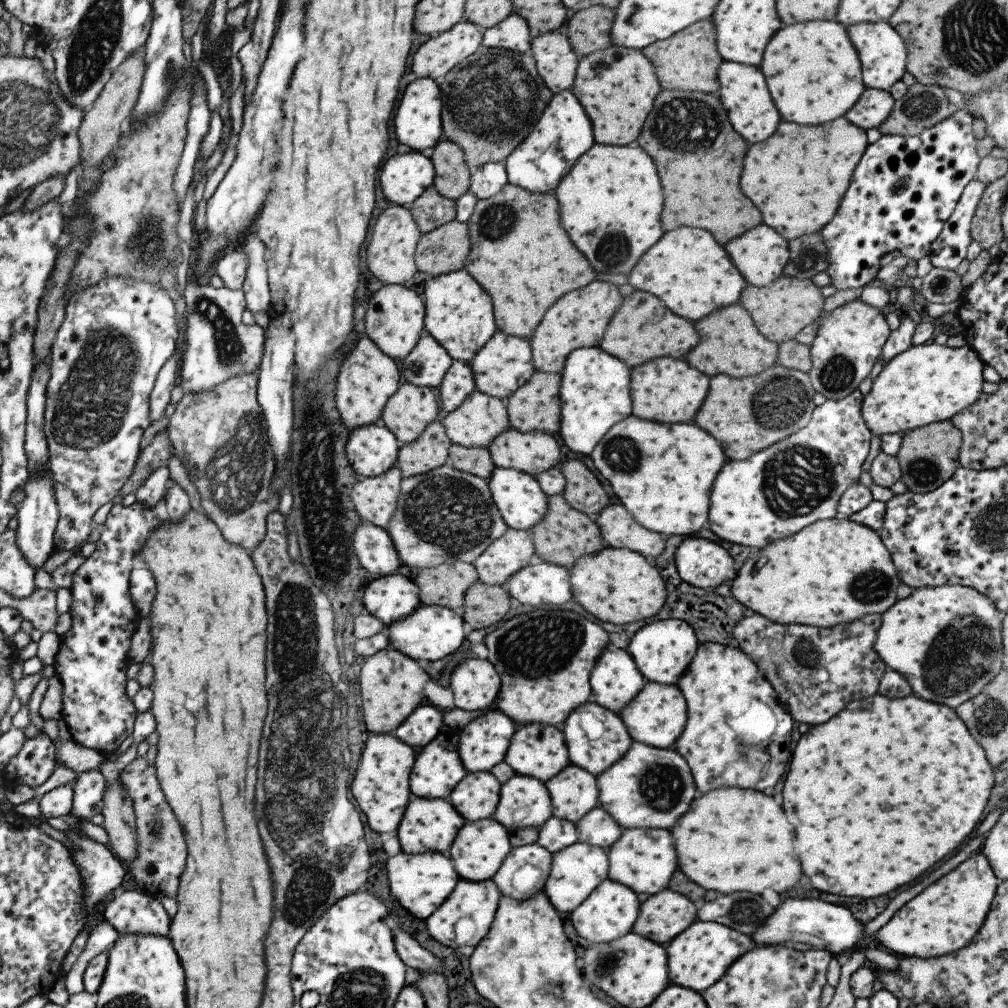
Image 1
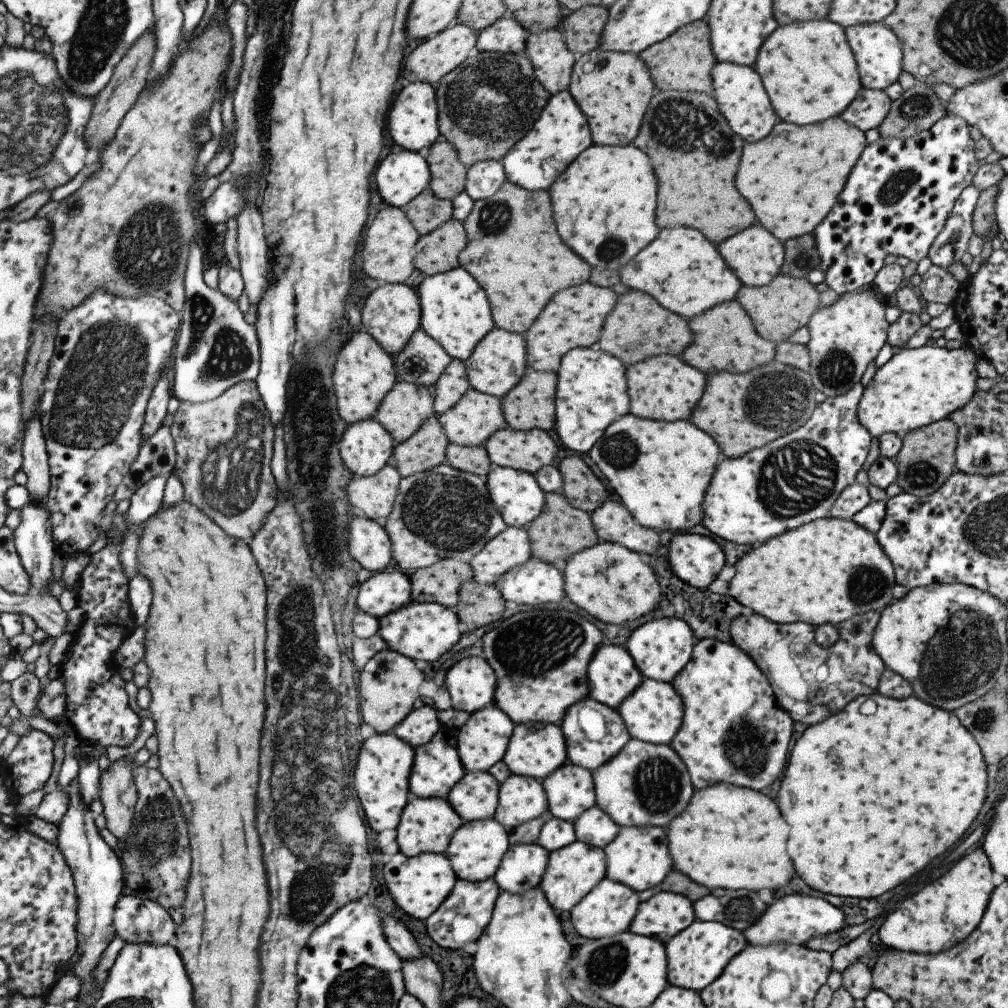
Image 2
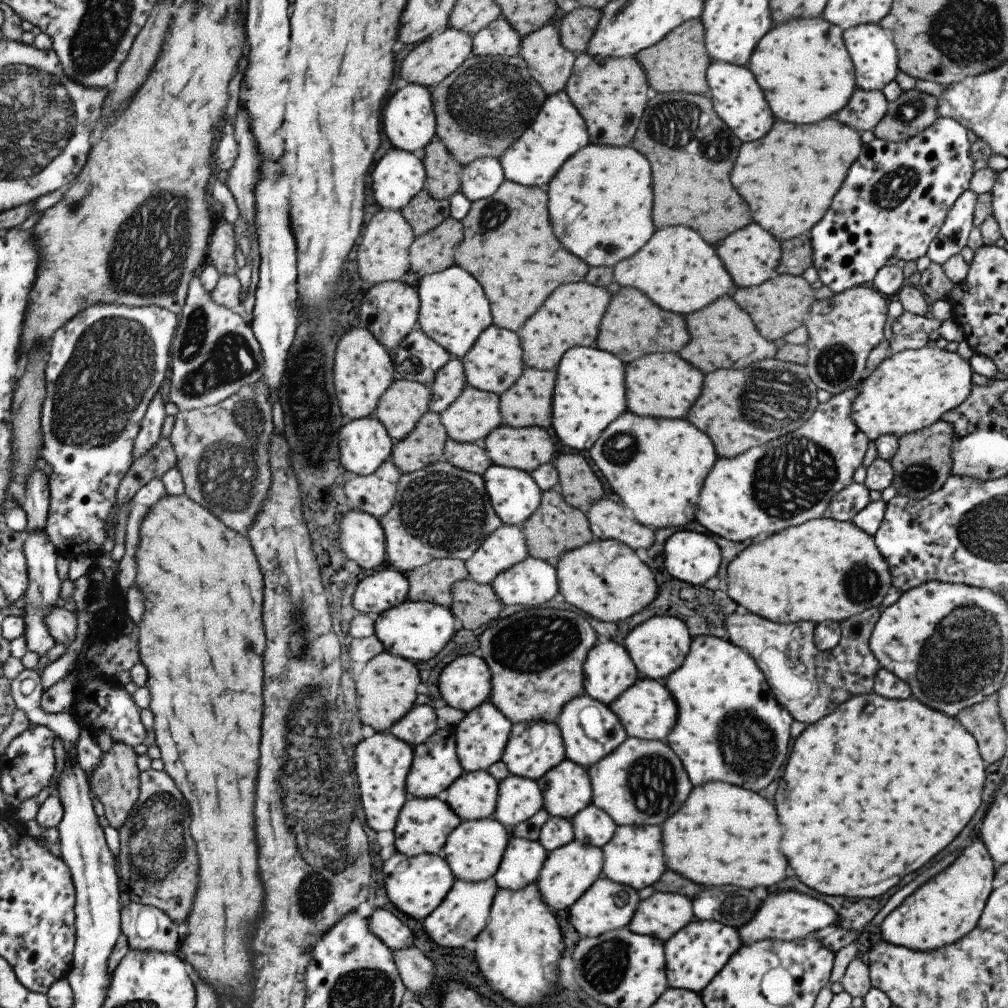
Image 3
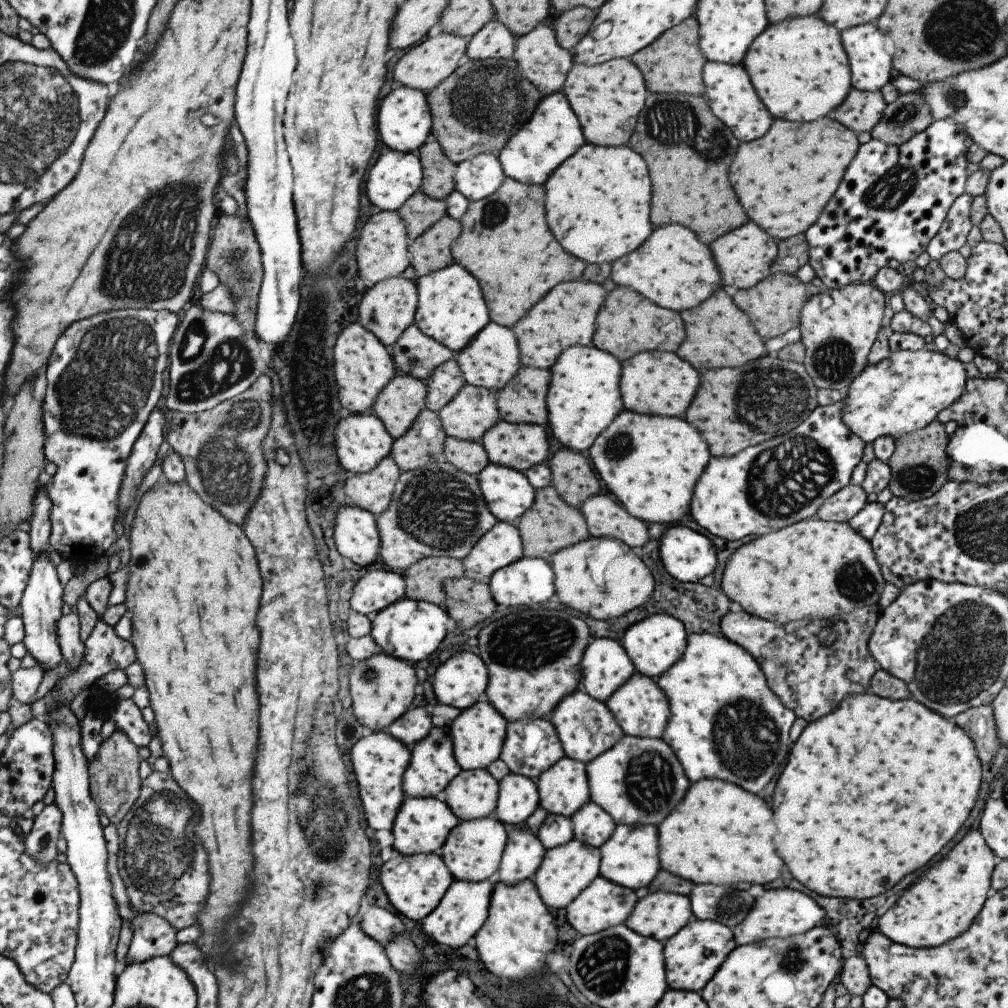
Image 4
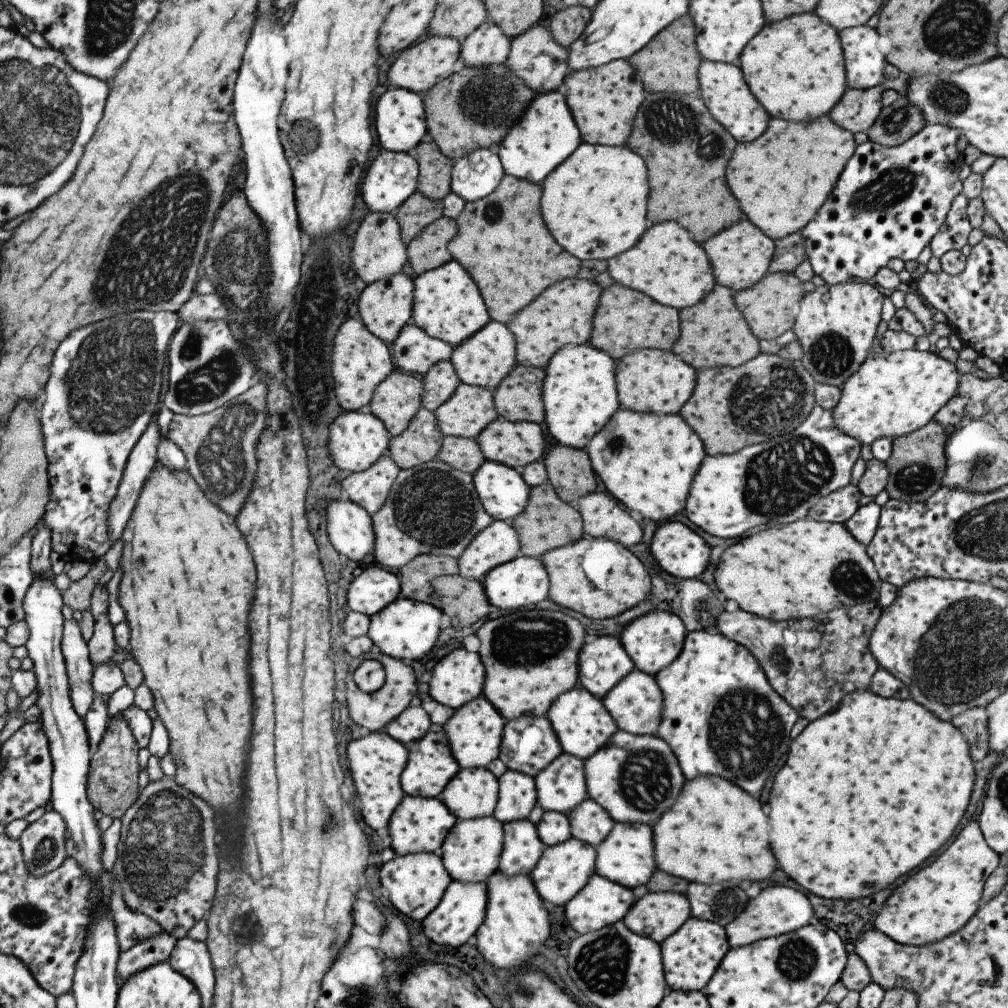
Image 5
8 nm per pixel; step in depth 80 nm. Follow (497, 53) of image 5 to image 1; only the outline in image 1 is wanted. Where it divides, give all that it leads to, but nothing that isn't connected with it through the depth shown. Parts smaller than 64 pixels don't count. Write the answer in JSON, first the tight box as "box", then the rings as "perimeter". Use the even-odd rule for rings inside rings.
{"box":[480,12,531,53],"perimeter":[[[512,12],[497,25],[482,30],[480,46],[529,53],[530,40],[531,36],[527,23],[523,17]]]}

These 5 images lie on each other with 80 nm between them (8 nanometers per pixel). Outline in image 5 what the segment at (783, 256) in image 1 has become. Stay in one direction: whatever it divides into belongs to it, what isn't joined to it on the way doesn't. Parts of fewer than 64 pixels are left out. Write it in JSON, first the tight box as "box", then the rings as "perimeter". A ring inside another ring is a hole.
{"box":[701,222,774,290],"perimeter":[[[739,222],[711,235],[701,244],[712,268],[717,285],[733,290],[741,290],[753,286],[768,272],[771,257],[774,255],[774,241],[765,236],[759,228],[751,222]]]}

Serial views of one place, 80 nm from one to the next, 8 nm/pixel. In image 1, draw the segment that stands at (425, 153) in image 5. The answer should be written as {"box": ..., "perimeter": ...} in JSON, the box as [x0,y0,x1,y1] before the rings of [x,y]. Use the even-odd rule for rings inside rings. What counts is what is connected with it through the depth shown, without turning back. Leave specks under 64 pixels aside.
{"box":[429,139,471,201],"perimeter":[[[446,139],[433,148],[429,158],[435,171],[432,185],[442,197],[455,201],[468,192],[471,169],[465,164],[458,144]]]}

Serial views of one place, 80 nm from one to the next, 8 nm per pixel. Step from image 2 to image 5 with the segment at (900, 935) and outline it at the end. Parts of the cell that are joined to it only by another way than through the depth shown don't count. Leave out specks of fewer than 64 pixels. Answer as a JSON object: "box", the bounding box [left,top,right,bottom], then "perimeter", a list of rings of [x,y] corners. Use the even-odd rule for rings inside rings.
{"box":[872,820,1001,947],"perimeter":[[[970,820],[965,828],[931,864],[909,876],[899,888],[891,892],[885,900],[885,908],[875,916],[872,928],[882,932],[896,943],[918,947],[931,944],[957,932],[976,912],[981,905],[981,893],[985,879],[995,870],[1001,857],[985,844],[978,822]]]}

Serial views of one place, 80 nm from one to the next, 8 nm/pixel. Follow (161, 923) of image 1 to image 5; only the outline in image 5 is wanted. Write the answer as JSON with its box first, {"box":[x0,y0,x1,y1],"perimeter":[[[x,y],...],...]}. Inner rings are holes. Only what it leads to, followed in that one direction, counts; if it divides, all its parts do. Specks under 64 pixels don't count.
{"box":[118,930,178,988],"perimeter":[[[164,930],[153,938],[143,939],[131,950],[122,952],[118,962],[118,981],[121,988],[134,974],[169,961],[177,941],[178,939]]]}

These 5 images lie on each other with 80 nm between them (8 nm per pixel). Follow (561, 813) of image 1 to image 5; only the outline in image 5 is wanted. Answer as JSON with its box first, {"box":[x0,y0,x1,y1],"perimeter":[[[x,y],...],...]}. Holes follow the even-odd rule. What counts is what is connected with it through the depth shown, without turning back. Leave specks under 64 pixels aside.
{"box":[534,753,586,814],"perimeter":[[[559,753],[534,776],[536,804],[543,811],[566,814],[586,796],[584,764],[580,758]]]}

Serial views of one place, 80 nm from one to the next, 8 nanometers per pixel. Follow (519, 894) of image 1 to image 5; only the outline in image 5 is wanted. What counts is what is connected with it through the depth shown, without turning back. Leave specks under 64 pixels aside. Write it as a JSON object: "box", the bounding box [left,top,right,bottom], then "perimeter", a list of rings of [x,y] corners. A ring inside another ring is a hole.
{"box":[498,819,545,876],"perimeter":[[[529,819],[502,825],[503,840],[498,871],[505,876],[521,873],[528,875],[545,847],[537,836],[535,825]]]}

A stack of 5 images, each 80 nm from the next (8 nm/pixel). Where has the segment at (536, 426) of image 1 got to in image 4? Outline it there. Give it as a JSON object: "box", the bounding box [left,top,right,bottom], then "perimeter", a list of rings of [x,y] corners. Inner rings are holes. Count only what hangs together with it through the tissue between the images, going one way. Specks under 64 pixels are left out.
{"box":[495,367,550,426],"perimeter":[[[519,367],[515,376],[495,392],[500,420],[543,426],[547,422],[545,395],[549,379],[550,369]]]}

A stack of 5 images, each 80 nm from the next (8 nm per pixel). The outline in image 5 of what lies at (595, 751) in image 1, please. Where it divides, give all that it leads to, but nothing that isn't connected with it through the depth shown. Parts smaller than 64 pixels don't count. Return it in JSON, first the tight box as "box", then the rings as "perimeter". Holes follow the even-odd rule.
{"box":[545,685,618,760],"perimeter":[[[578,685],[553,699],[545,718],[550,722],[562,752],[581,760],[601,748],[618,729],[600,699]]]}

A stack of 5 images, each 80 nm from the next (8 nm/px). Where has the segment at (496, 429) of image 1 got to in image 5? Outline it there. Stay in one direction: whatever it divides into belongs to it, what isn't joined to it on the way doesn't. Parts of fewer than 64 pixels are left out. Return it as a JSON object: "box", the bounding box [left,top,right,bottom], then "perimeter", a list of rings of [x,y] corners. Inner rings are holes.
{"box":[432,382,498,440],"perimeter":[[[461,382],[451,393],[451,396],[432,413],[434,414],[437,428],[442,435],[465,437],[473,440],[487,424],[498,416],[490,390]]]}

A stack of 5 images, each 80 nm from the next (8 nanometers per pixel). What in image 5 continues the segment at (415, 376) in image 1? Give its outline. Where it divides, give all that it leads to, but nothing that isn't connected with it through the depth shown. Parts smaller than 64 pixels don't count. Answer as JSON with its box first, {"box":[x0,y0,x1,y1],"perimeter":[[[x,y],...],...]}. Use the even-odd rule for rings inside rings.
{"box":[388,322,452,376],"perimeter":[[[413,322],[405,323],[395,340],[388,344],[395,368],[416,376],[423,376],[428,368],[439,361],[449,361],[452,347],[442,340],[430,337]]]}

